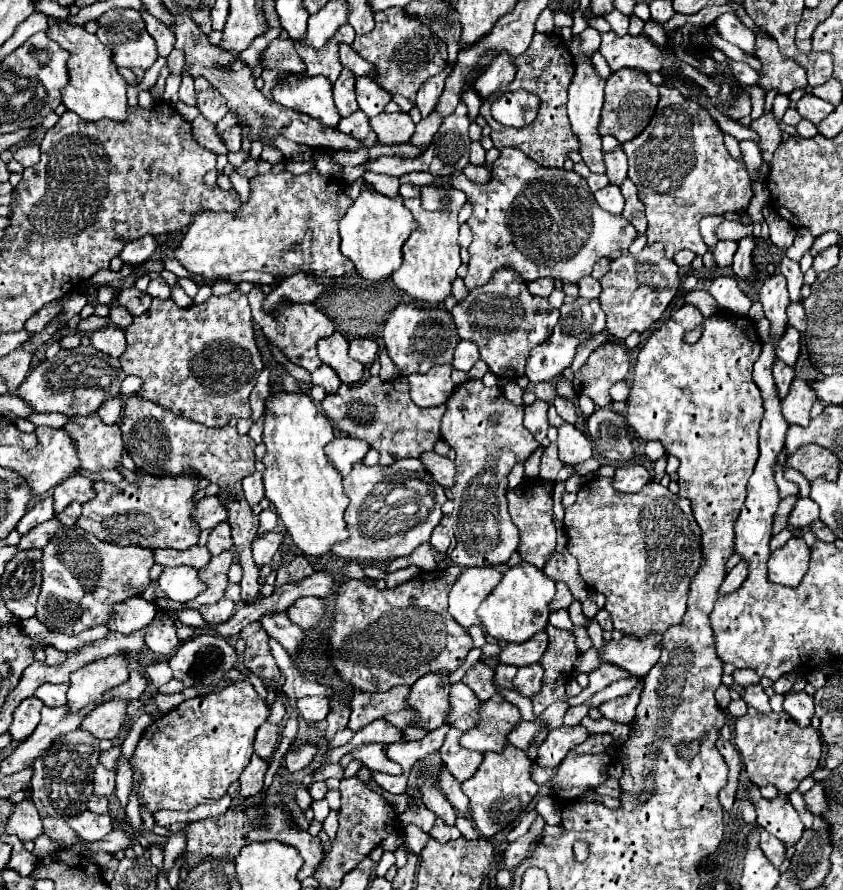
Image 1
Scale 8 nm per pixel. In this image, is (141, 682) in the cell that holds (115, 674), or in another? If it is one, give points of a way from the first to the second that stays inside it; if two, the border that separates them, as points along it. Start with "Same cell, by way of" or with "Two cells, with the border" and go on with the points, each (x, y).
Two cells, with the border (106, 700), (106, 696), (110, 694), (111, 691), (115, 690), (117, 687), (120, 687), (122, 684), (125, 684), (128, 681), (129, 672)

